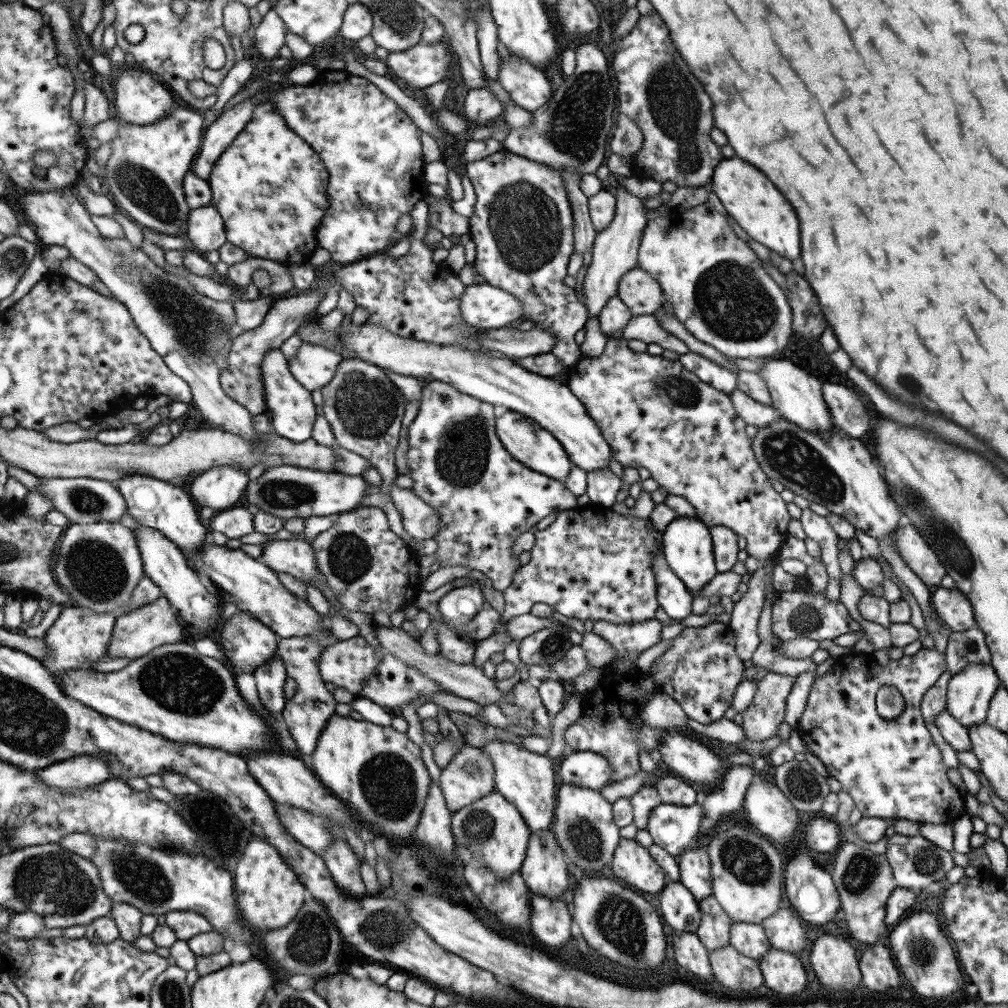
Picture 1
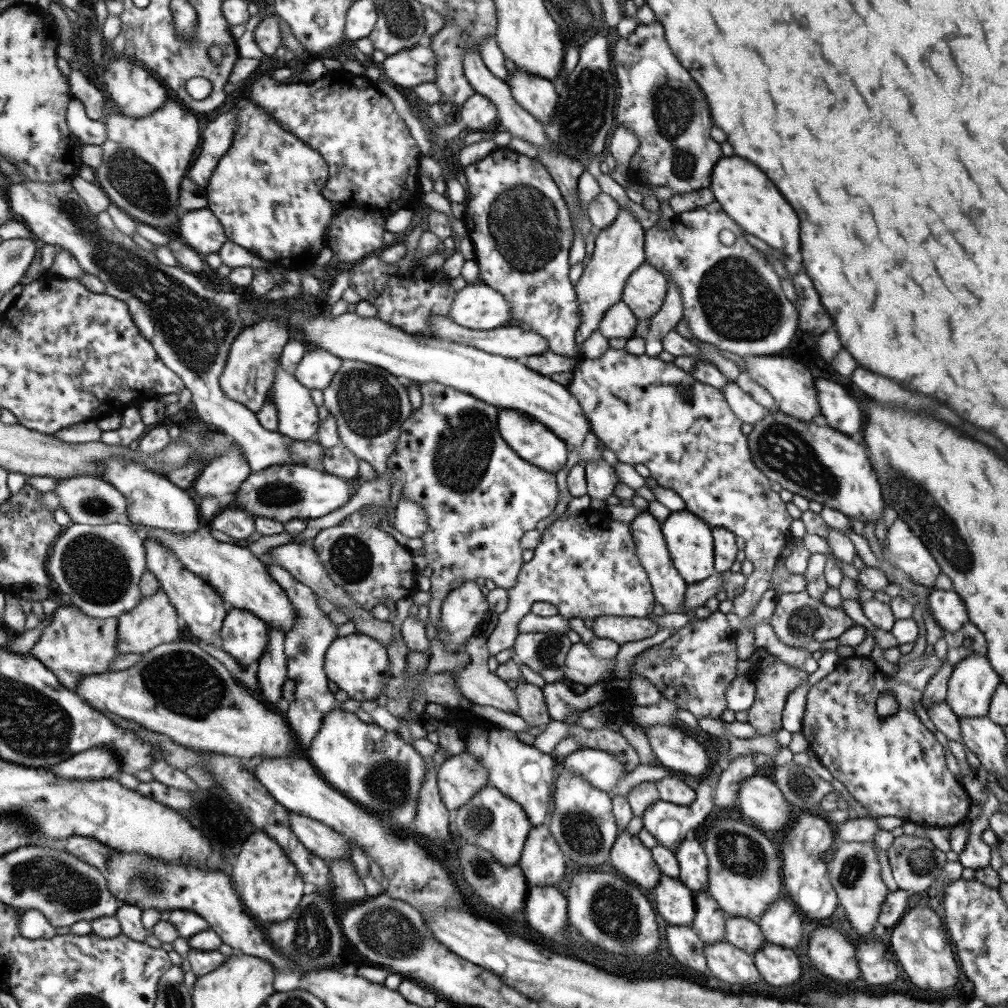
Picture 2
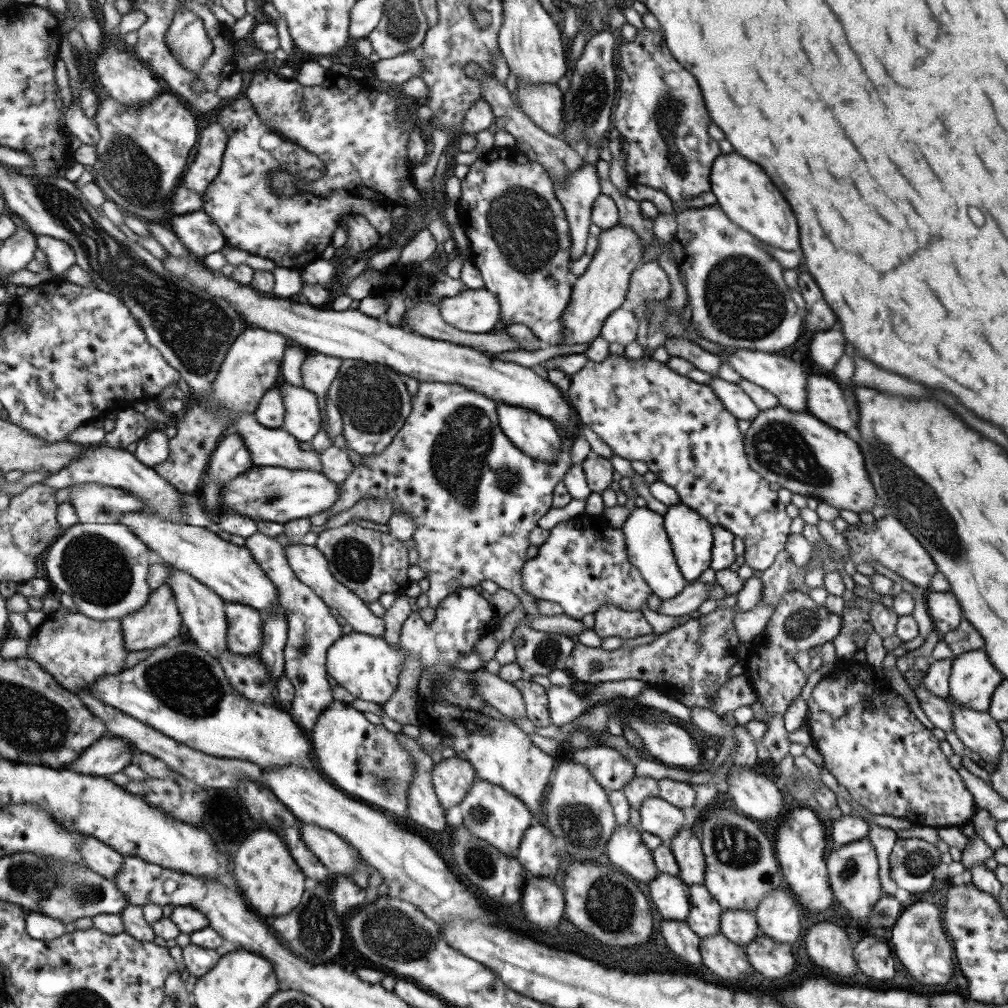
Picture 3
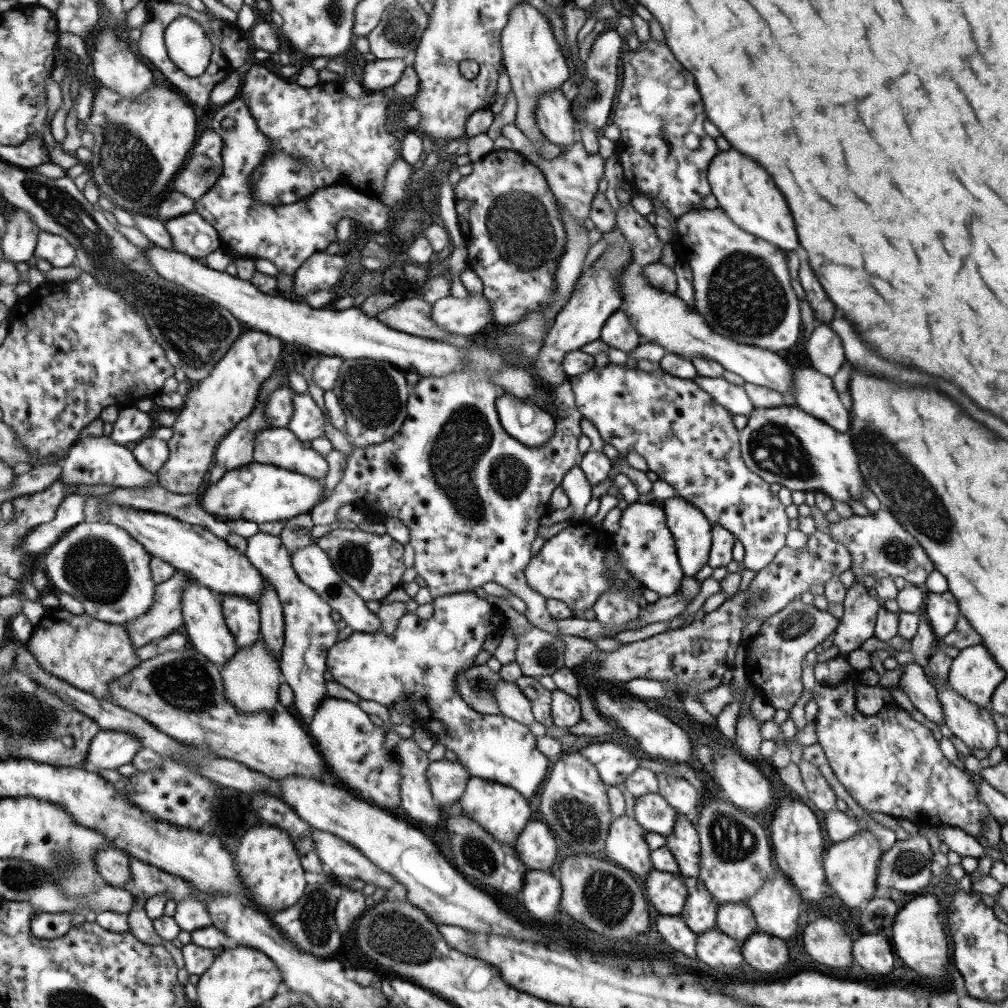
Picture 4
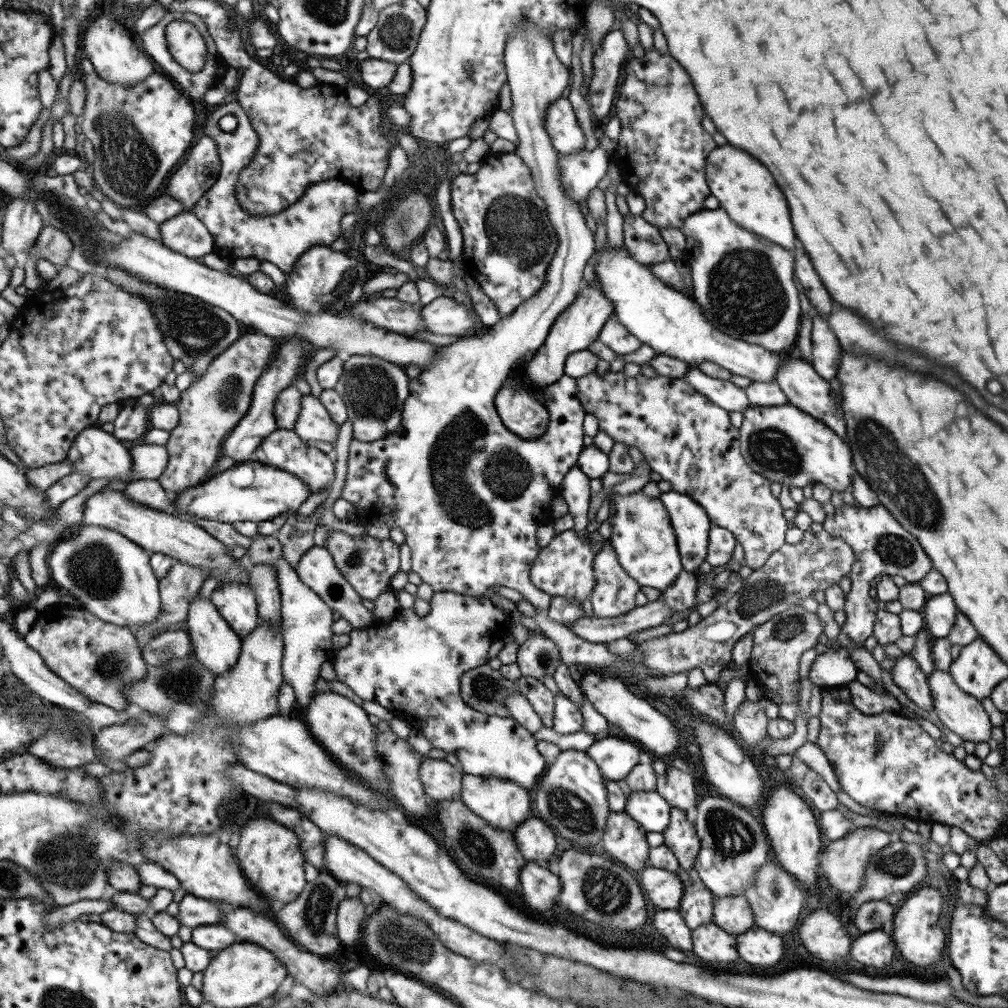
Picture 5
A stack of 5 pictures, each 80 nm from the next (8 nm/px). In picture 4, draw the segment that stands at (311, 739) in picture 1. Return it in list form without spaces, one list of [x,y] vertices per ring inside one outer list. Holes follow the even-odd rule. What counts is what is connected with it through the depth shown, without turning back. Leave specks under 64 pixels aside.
[[[257,532],[246,541],[244,554],[247,561],[273,586],[282,606],[283,646],[278,666],[282,680],[291,687],[296,717],[306,726],[319,701],[327,697],[323,673],[327,668],[327,652],[336,643],[338,630],[329,617],[329,606],[311,588],[297,579],[290,566],[289,552],[282,546],[278,536]]]

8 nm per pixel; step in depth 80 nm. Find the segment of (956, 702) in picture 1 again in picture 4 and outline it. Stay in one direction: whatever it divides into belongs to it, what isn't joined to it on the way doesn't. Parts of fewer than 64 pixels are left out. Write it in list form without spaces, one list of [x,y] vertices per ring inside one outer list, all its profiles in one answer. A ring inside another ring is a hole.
[[[982,644],[967,646],[952,659],[948,685],[959,696],[985,708],[993,690],[1007,676]]]

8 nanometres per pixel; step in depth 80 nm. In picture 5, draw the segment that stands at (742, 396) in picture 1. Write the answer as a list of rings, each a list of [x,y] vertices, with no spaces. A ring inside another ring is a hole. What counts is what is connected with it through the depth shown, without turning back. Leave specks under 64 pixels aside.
[[[689,366],[682,379],[727,412],[742,412],[749,405],[748,398],[741,388],[735,386],[730,380],[711,378],[703,374],[697,366]]]

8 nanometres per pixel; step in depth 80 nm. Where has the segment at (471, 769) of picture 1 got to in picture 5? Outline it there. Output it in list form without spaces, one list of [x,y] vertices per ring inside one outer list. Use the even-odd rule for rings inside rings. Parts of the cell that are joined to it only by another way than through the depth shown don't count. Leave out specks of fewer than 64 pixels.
[[[425,756],[420,762],[418,777],[424,792],[433,802],[451,800],[460,795],[459,765],[451,765],[444,760],[435,760]]]

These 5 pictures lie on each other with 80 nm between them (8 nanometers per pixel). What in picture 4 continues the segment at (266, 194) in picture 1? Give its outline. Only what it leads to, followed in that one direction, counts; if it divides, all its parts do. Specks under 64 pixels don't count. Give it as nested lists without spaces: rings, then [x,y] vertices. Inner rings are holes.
[[[235,95],[230,96],[211,120],[210,130],[222,136],[222,170],[214,185],[194,202],[193,211],[218,232],[223,254],[265,258],[277,267],[278,272],[293,274],[311,254],[337,242],[335,226],[340,218],[363,224],[371,232],[386,234],[394,209],[385,208],[376,199],[341,184],[324,186],[313,193],[297,196],[291,204],[271,206],[256,200],[252,196],[251,171],[259,168],[265,157],[270,157],[270,146],[254,122],[243,100]],[[225,118],[233,120],[231,129],[223,129],[219,125]]]

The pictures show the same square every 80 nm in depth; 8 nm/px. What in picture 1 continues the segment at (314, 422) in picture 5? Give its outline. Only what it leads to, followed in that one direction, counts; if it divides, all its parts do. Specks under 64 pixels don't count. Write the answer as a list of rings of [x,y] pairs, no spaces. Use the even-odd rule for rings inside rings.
[[[275,348],[264,354],[262,360],[262,381],[264,388],[264,412],[269,415],[276,435],[293,442],[303,442],[311,436],[311,429],[316,419],[315,407],[311,395],[292,377],[288,362],[279,349]]]

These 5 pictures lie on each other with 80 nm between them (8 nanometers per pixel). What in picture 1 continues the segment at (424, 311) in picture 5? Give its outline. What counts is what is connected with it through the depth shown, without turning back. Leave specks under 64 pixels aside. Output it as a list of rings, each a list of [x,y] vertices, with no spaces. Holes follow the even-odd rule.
[[[482,281],[467,285],[459,299],[461,319],[471,327],[501,329],[521,315],[520,302],[504,290]]]

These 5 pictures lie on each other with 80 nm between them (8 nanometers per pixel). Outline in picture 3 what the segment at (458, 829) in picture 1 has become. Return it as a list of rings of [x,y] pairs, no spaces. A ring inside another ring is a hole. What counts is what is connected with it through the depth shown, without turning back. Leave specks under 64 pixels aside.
[[[477,779],[471,783],[465,798],[459,802],[462,823],[473,837],[482,838],[508,857],[515,857],[525,829],[531,824],[532,814],[519,798],[500,786]]]

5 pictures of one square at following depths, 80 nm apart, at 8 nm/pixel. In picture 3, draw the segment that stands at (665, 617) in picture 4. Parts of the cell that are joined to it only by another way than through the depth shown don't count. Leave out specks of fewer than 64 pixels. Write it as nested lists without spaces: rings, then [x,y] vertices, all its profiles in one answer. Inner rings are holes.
[[[698,581],[687,583],[677,596],[662,600],[657,611],[654,613],[654,617],[650,616],[651,619],[655,621],[660,614],[679,617],[692,610],[697,610],[701,602],[708,597],[709,587],[709,584]]]

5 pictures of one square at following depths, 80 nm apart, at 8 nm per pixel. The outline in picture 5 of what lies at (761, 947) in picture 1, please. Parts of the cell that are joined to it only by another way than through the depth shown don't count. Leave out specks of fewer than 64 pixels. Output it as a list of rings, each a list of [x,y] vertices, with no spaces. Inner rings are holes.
[[[744,895],[714,897],[712,922],[735,936],[754,924],[752,912]]]

